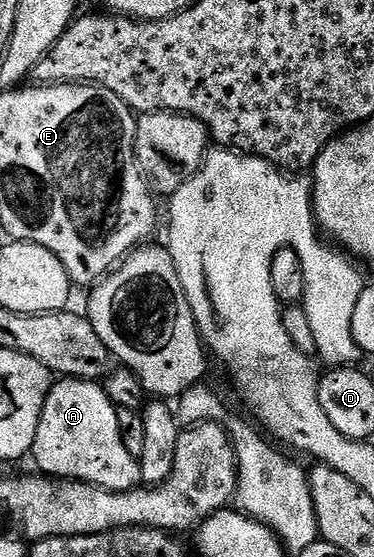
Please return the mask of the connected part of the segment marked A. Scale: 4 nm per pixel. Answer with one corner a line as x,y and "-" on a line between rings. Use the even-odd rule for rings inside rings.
62,378
51,387
42,407
32,460
38,463
39,473
51,478
93,484
110,492
130,492
143,483
139,457
128,454
120,434
118,408
105,387
92,380

